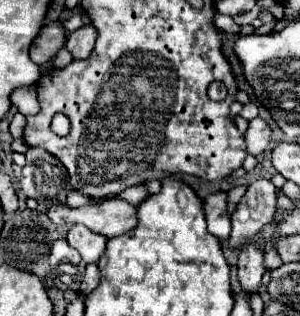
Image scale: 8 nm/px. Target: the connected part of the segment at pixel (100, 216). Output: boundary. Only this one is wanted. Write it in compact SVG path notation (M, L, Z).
M108 198L104 202L86 204L80 208L68 208L60 204L48 208L46 214L54 224L84 224L92 232L98 232L106 238L126 234L138 224L136 206L122 198Z

